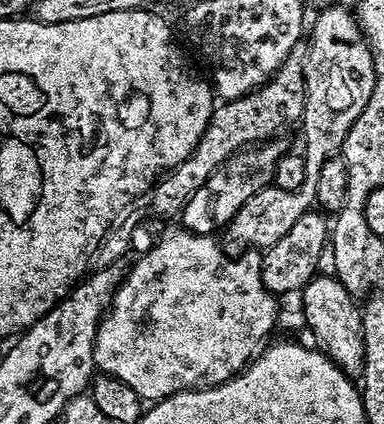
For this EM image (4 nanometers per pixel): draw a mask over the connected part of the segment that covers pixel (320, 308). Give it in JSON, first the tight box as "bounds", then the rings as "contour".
{"bounds":[302,275,364,378],"contour":[[[315,275],[302,289],[304,320],[312,331],[315,347],[343,370],[349,378],[364,371],[364,318],[359,303],[335,276]]]}

